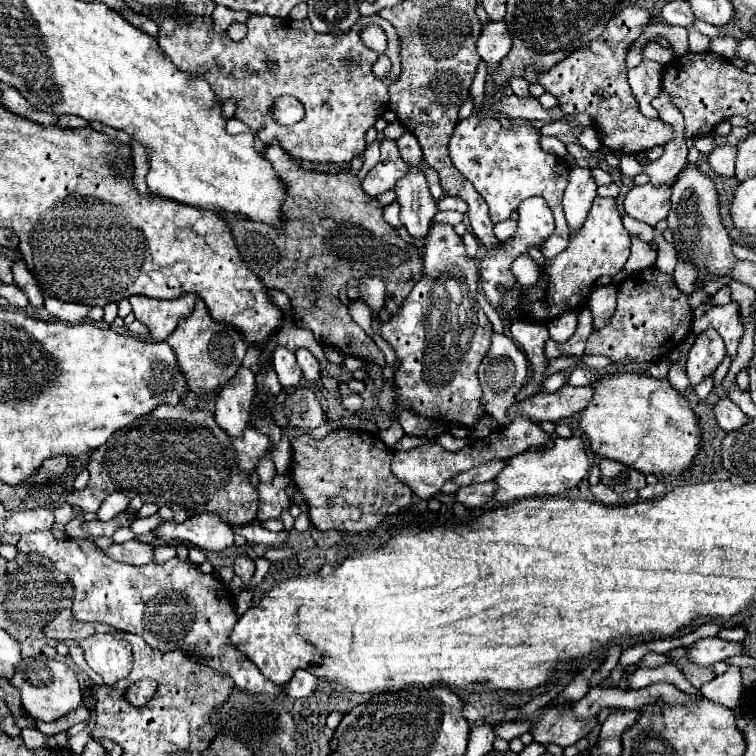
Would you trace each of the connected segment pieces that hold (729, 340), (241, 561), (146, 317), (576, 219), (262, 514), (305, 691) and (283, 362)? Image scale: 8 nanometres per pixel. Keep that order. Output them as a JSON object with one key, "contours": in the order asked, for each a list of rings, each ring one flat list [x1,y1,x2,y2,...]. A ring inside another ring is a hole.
{"contours":[[[736,301,722,305,722,307,712,307,704,305,694,311,692,319,692,329,694,331,704,331,704,329,716,329,718,335,726,343,726,351,732,357,736,353,736,347,742,337,742,321,740,321,740,305]],[[242,555,242,557,238,557,238,559,234,561,234,573,242,579,242,585,248,587,248,585,252,583,254,571,256,571,256,565,254,565,254,561,252,561,250,557]],[[132,295,132,313,150,331,150,339,166,341,182,319,194,311,196,295,182,295,178,299,150,299,142,295]],[[586,167,570,169,570,181,568,181,568,187,566,187,564,199,562,199,566,221,568,221,570,229,582,227,582,223,590,211,590,205,592,205,594,197,598,195,596,189,598,189,598,185,596,185,590,169,586,169]],[[288,473,276,475,270,485,260,483,258,485,258,497,260,497,260,509,258,509,258,521,266,519,278,519,284,509,290,507,290,499,286,495,286,485,290,485]],[[298,669,294,673,294,677,290,679,290,683,286,685,286,693,292,697,292,699,302,699,302,697,310,697,314,691,316,691,316,683,318,683,318,677,310,675,308,671,302,671]],[[276,347,272,363,274,363,274,369,278,373,282,387,292,387,292,385,300,383,302,371,300,371,300,367,296,363,296,355,292,351,288,351,286,347]]]}

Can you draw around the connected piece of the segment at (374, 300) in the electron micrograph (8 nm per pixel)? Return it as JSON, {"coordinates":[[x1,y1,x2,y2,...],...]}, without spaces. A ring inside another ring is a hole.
{"coordinates":[[363,277,358,281,358,293,360,301,366,303,374,315,380,315,385,299,384,281,378,277]]}

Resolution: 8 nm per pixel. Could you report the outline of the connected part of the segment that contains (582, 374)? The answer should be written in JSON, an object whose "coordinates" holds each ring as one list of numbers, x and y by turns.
{"coordinates":[[576,367,568,375,568,383,570,385,590,385,592,381,594,381,594,377,590,375,590,369,584,369,584,367]]}

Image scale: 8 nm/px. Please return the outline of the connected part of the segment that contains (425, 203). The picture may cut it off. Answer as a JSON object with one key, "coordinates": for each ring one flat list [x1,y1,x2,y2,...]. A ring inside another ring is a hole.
{"coordinates":[[412,167,410,173,398,181,396,197,400,203,400,221,414,239,416,249,424,255,424,239,428,235,430,223,438,211,434,197,426,187,426,177,420,169]]}

